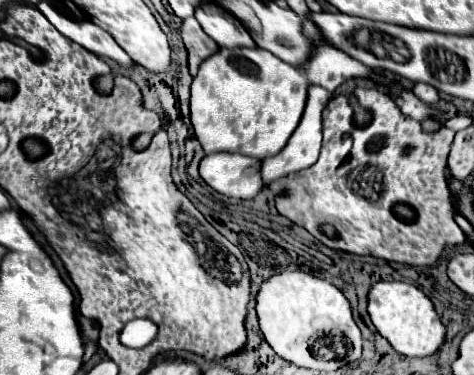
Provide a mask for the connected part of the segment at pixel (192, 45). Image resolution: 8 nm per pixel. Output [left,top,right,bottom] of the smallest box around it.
[182,17,218,77]

